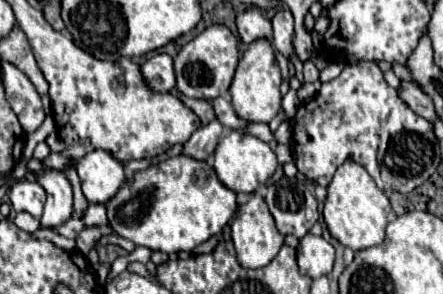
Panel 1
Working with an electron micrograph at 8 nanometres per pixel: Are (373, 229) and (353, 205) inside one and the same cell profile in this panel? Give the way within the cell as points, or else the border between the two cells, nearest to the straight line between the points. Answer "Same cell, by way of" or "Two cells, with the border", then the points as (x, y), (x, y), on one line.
Same cell, by way of (358, 222)

